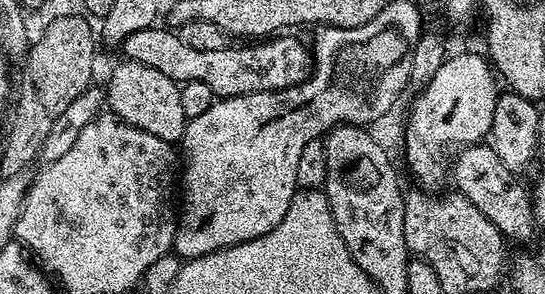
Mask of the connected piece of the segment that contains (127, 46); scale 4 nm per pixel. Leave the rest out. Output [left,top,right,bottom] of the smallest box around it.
[122,25,314,97]

